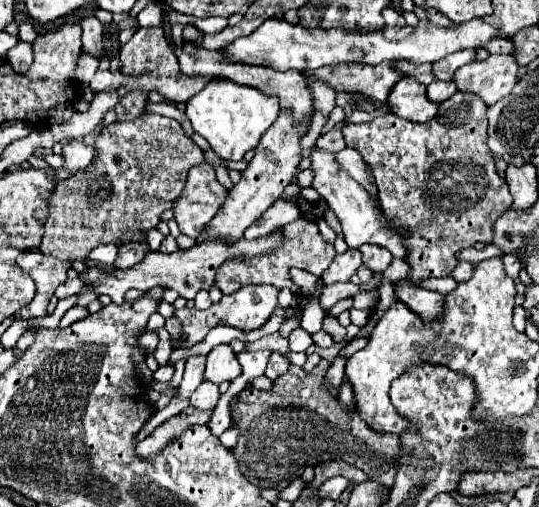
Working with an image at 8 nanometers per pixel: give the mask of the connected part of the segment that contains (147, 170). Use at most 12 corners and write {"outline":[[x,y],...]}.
{"outline":[[176,119],[114,121],[58,181],[42,253],[142,241],[202,149]]}

